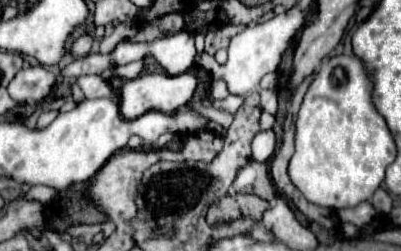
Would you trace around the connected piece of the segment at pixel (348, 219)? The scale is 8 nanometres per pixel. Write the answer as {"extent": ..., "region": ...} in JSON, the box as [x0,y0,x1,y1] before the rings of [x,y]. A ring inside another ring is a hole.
{"extent":[337,201,377,227],"region":[[[363,201],[363,203],[359,203],[357,207],[351,207],[351,209],[345,207],[345,209],[337,211],[341,223],[353,223],[357,227],[365,227],[367,223],[371,223],[371,219],[375,217],[375,213],[377,211],[373,209],[373,205],[369,201]]]}

